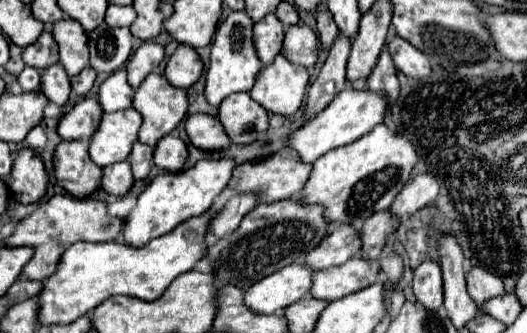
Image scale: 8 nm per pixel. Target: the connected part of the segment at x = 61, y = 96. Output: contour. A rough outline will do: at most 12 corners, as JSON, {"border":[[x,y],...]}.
{"border":[[59,63],[41,73],[39,91],[63,107],[71,85]]}

